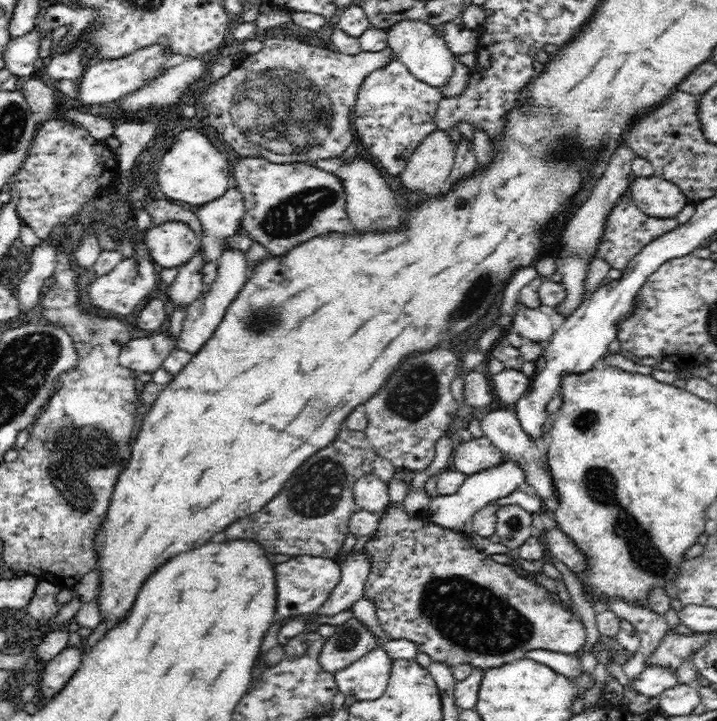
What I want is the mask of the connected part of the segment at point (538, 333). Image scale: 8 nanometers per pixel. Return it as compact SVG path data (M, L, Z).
M520 301L516 307L511 332L518 333L525 340L546 345L555 331L552 327L552 318L539 308L526 307Z

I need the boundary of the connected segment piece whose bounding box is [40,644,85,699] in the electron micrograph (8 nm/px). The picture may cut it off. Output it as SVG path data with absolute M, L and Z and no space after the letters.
M83 644L80 647L66 646L47 662L42 674L42 687L40 688L44 696L52 699L66 686L66 682L78 670L84 658Z

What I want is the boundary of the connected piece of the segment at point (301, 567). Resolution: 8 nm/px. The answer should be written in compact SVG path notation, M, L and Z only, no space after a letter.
M316 556L291 557L276 566L276 586L278 586L278 618L302 617L313 613L330 596L340 582L340 564L329 558Z

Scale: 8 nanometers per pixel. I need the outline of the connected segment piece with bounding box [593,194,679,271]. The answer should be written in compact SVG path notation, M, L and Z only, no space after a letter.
M630 194L622 195L607 214L601 241L593 252L593 258L605 260L611 268L616 268L616 270L624 270L644 246L660 238L666 232L676 230L678 225L676 217L660 218L647 215L636 206Z

